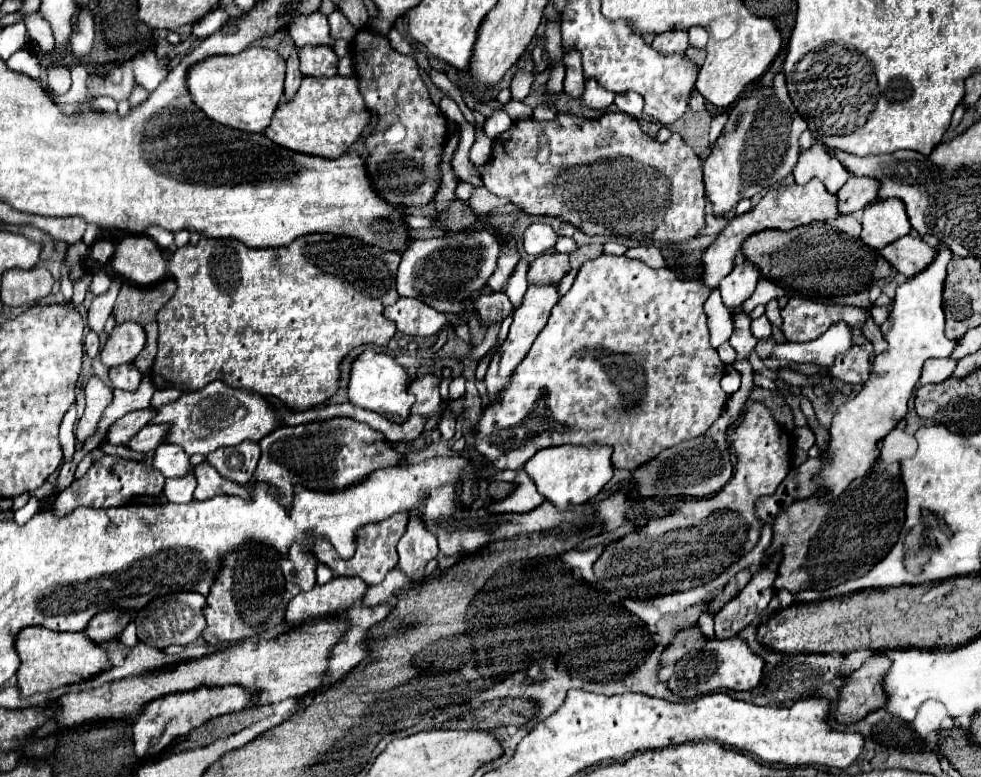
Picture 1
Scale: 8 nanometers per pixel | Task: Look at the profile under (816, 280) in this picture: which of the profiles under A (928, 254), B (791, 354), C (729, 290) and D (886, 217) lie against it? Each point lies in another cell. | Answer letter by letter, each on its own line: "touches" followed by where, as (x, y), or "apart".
A: touches (886, 260)
B: apart
C: touches (755, 266)
D: touches (869, 247)

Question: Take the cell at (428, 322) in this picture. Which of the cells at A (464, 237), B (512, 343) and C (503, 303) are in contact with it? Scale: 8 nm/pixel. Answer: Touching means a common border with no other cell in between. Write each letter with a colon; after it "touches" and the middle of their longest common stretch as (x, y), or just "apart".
A: touches (424, 303)
B: apart
C: apart

